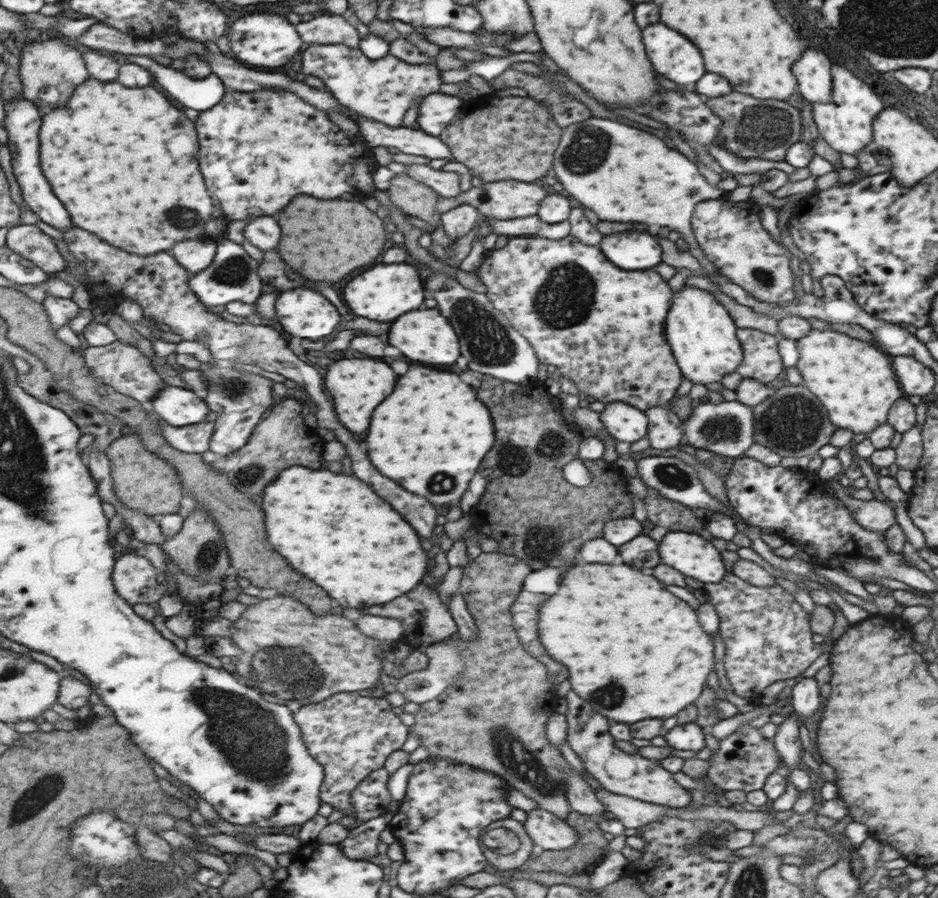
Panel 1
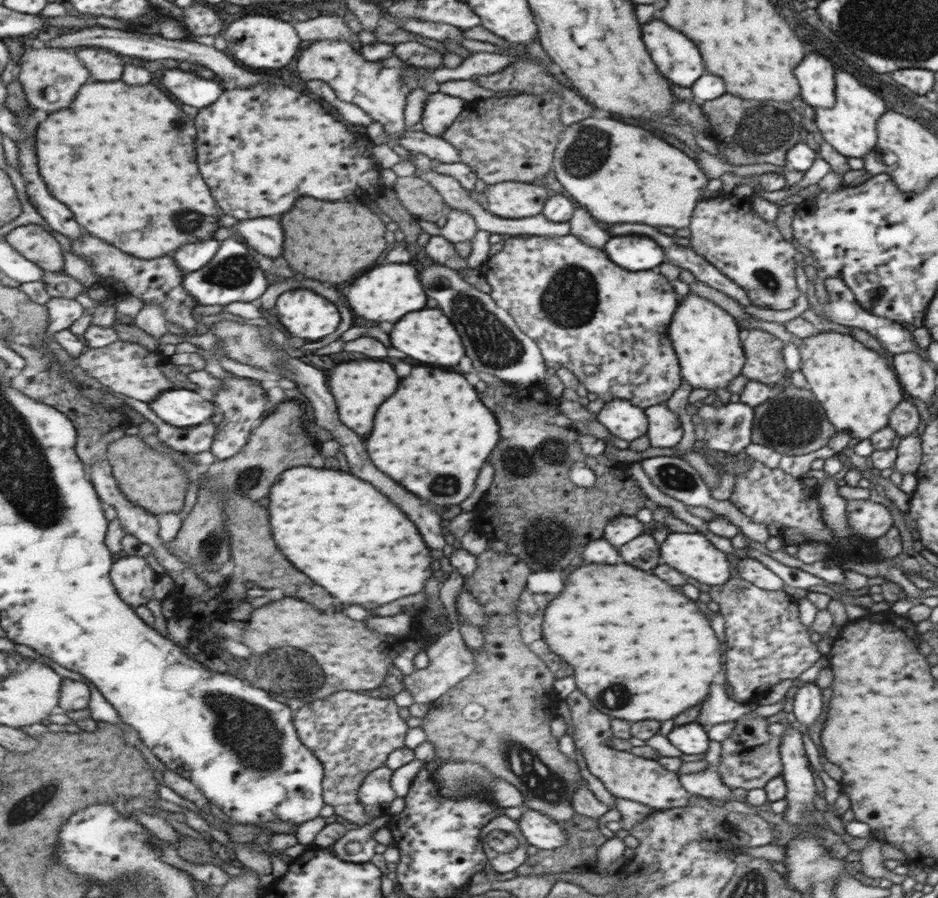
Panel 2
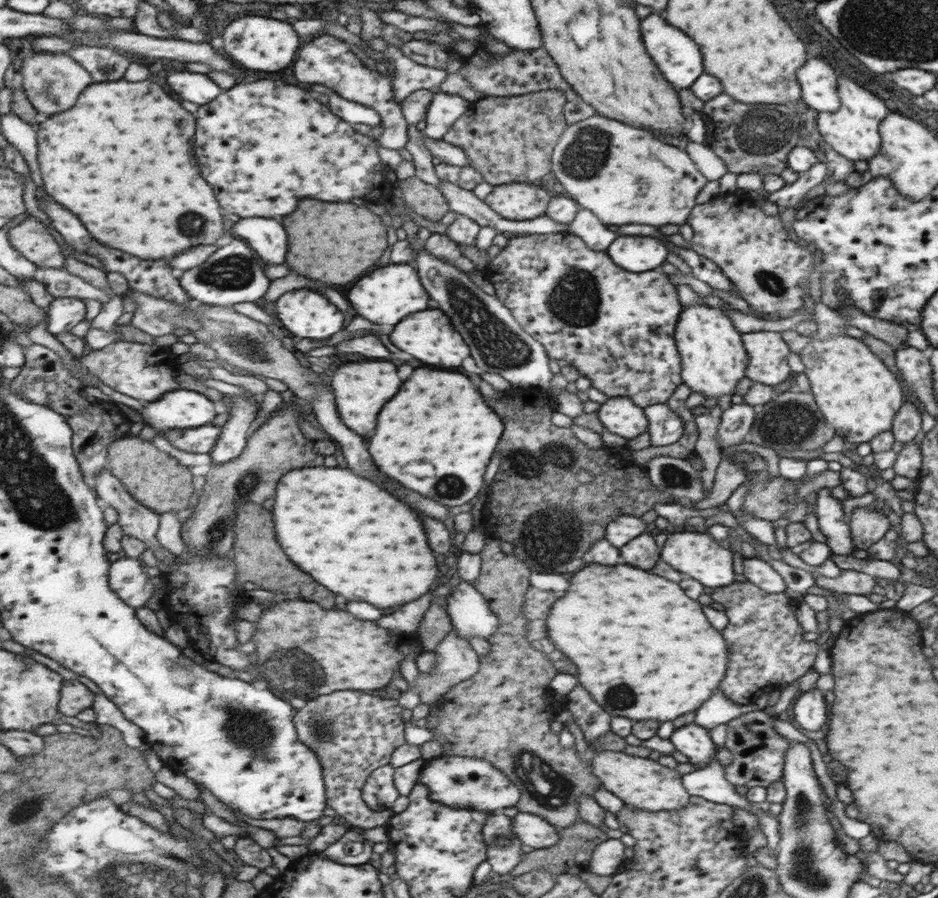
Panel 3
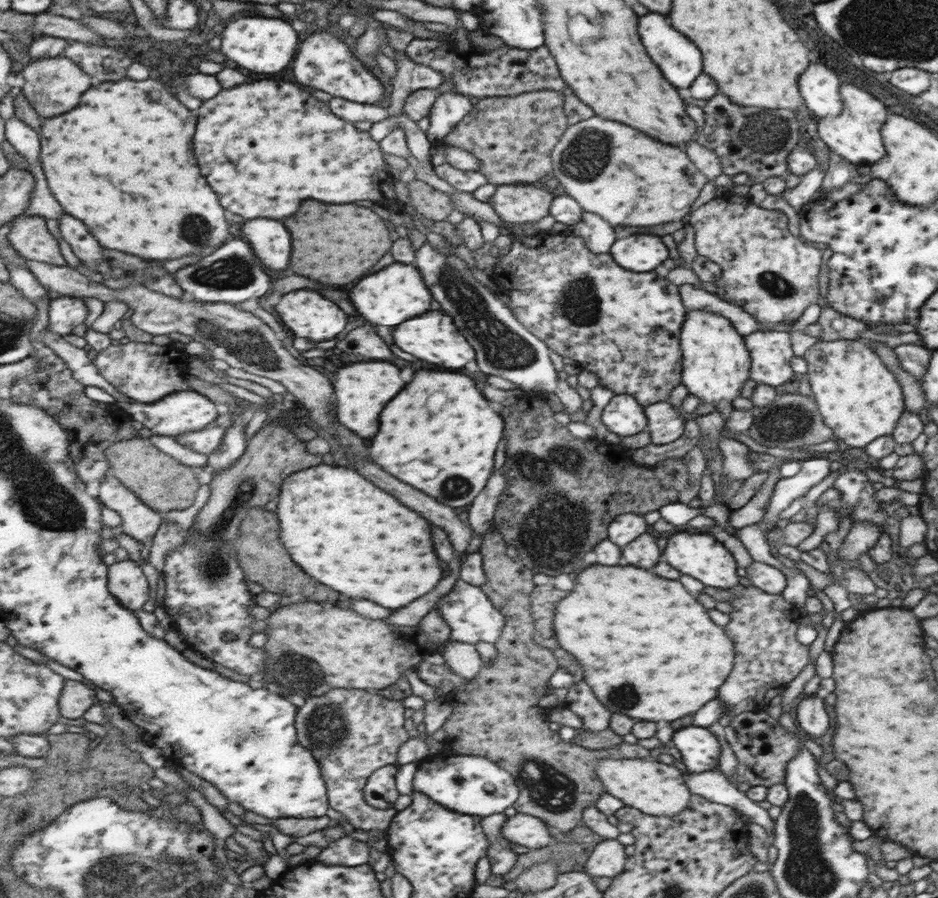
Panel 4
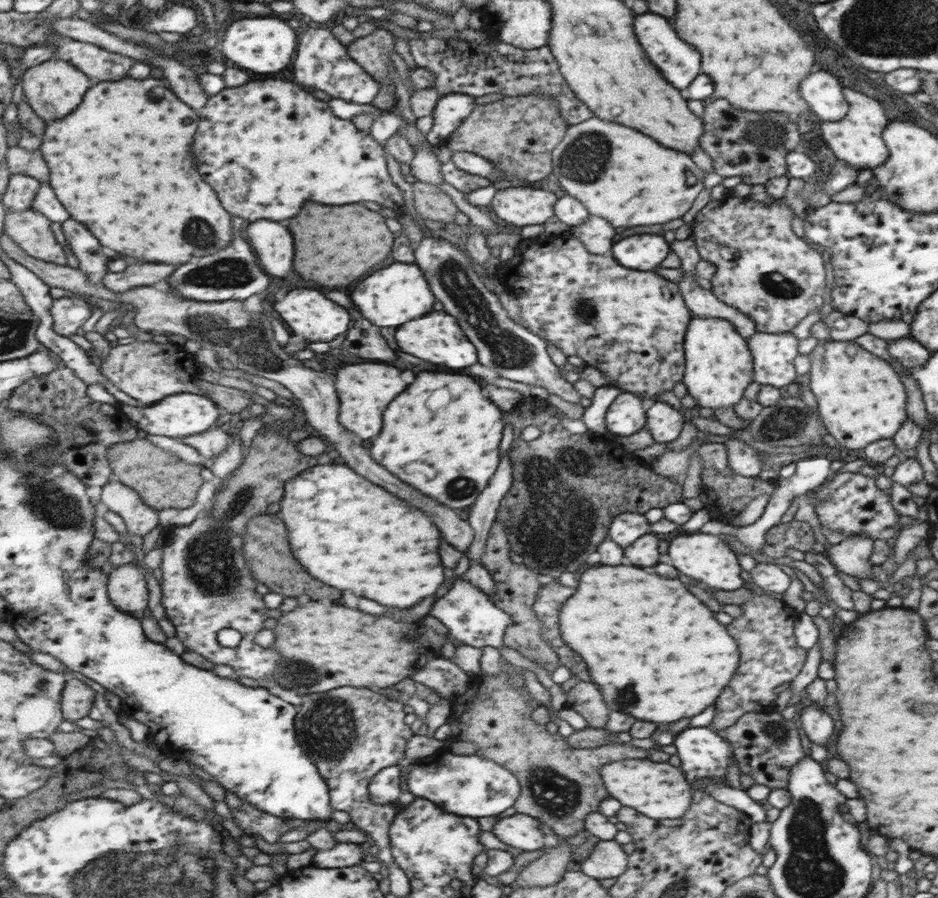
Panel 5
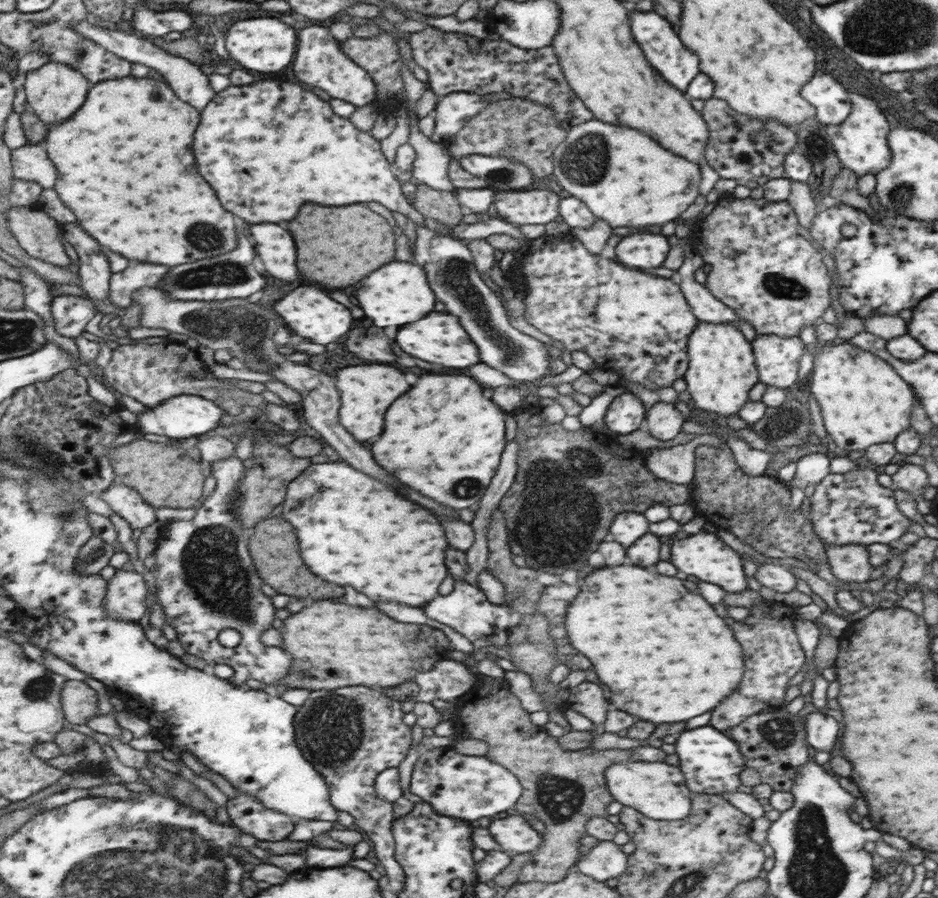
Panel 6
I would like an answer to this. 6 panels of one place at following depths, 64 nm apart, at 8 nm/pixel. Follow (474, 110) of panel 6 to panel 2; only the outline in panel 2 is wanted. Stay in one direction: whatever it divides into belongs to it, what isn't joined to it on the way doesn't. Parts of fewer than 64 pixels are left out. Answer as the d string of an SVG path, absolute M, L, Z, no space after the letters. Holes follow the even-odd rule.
M437 91L429 94L422 108L420 125L429 136L440 137L441 133L463 112L465 102Z

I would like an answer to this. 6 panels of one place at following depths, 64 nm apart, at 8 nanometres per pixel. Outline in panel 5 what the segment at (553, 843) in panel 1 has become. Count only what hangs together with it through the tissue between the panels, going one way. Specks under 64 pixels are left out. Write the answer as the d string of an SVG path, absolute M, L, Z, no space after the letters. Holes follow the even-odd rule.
M515 813L499 818L490 830L501 842L523 851L534 851L543 848L543 834L539 831L539 820L529 815Z

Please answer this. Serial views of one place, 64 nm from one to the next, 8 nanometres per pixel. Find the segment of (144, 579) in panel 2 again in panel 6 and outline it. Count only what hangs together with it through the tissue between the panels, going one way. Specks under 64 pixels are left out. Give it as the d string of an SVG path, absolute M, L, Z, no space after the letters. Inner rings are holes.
M132 568L116 572L108 582L106 607L112 614L129 622L138 623L145 614L145 598L149 596L147 584L141 574Z

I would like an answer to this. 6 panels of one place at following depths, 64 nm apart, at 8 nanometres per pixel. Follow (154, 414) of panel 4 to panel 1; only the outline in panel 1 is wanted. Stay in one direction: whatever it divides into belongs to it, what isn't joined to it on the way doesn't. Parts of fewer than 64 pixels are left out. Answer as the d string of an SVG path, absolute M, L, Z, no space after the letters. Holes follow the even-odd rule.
M167 386L151 402L153 410L171 426L187 426L205 421L212 410L206 399L186 387Z

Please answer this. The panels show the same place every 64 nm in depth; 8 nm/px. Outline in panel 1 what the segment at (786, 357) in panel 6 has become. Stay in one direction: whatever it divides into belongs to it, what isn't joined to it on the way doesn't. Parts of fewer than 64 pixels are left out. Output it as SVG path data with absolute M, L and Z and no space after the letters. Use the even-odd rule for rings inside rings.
M740 328L736 335L743 347L743 360L734 371L741 374L742 378L765 385L775 380L775 376L783 370L782 360L775 348L775 338L750 328Z

